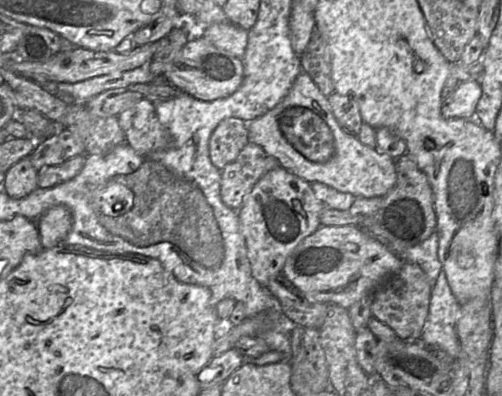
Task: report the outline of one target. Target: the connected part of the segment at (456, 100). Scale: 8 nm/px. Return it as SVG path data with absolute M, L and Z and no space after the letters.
M479 80L462 81L455 93L443 100L442 116L447 119L475 119L476 107L481 95L482 88Z

